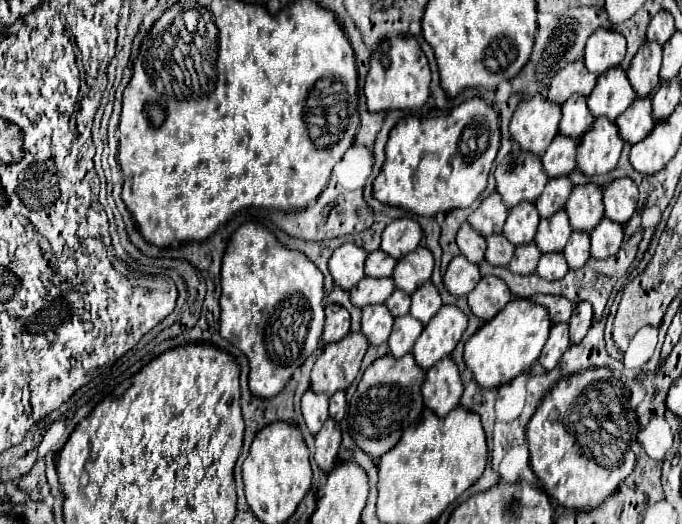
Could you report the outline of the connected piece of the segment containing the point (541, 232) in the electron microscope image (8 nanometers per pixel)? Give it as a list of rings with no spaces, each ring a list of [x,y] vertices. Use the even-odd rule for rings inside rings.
[[[557,211],[549,219],[541,219],[535,235],[535,243],[541,249],[541,253],[551,253],[551,251],[563,251],[571,237],[573,229],[569,225],[569,219],[565,211]]]

